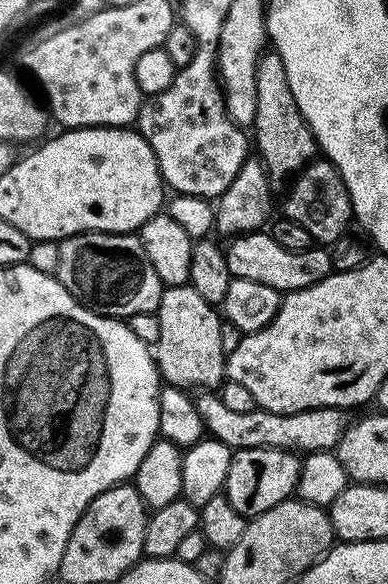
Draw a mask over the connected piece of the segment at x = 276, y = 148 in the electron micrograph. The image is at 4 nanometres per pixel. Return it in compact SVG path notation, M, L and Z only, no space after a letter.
M261 54L254 76L254 96L256 107L250 130L254 135L255 153L266 168L269 182L287 183L293 175L317 157L318 147L315 138L312 137L312 129L308 127L307 120L294 100L294 92L290 92L290 80L286 80L286 72L279 54Z

